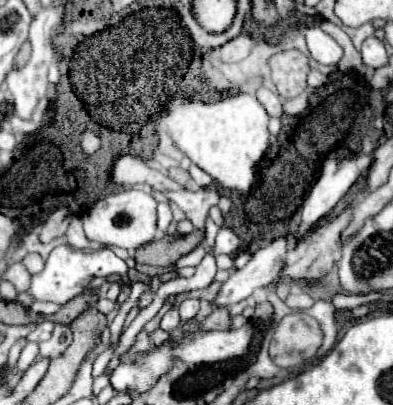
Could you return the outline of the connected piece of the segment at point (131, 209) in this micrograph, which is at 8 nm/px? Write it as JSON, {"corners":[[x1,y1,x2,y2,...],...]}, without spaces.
{"corners":[[124,190,118,194,110,194,106,198,100,198,82,218,84,220,84,232,88,240,100,242,100,244,110,244,110,246,120,246,126,248,128,252,134,252,138,246,152,242,158,236,158,226,156,226,156,206,158,202,144,190]]}

